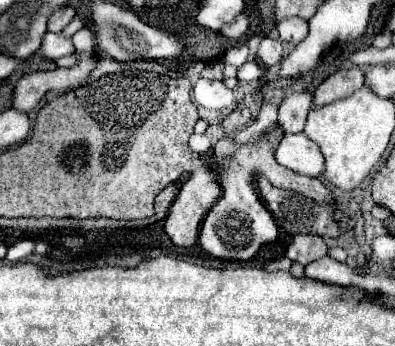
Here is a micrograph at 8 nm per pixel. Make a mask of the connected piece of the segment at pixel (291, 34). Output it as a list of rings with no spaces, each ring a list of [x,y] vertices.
[[[302,18],[282,20],[278,22],[278,32],[280,32],[280,40],[300,44],[308,36],[308,22]]]

